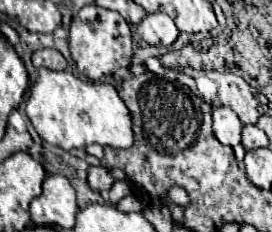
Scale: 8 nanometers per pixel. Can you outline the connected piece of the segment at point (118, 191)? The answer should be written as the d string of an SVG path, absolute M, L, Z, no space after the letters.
M126 180L126 182L114 182L112 190L110 190L110 202L116 204L120 198L132 194L132 184Z

